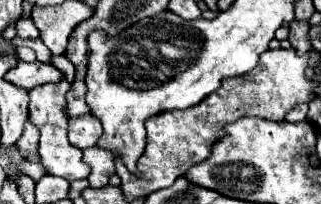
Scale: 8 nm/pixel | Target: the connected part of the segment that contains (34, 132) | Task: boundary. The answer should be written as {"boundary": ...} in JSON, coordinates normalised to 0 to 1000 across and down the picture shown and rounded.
{"boundary":[[[84,583],[78,593],[78,632],[72,662],[53,691],[53,721],[78,750],[90,750],[90,789],[115,779],[115,711],[121,711],[121,632]]]}

